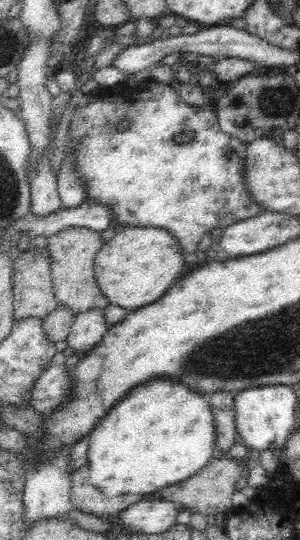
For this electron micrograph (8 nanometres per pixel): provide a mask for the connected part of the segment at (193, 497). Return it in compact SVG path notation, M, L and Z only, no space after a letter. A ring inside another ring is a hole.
M223 455L211 458L203 469L200 469L195 475L188 477L185 481L175 483L159 489L154 494L158 499L181 503L187 509L193 509L197 513L215 515L217 513L228 513L232 507L231 497L237 490L237 481L244 475L246 470L245 461L237 460L229 455Z

